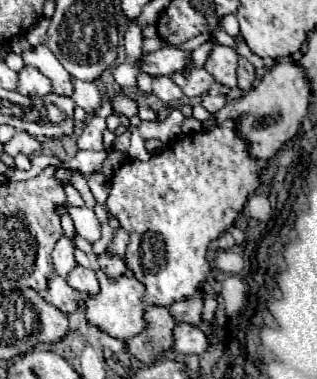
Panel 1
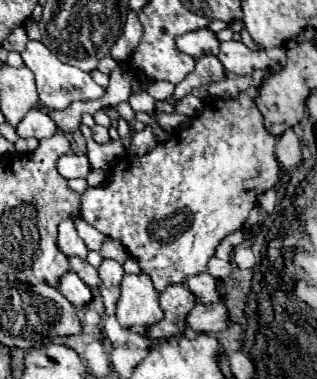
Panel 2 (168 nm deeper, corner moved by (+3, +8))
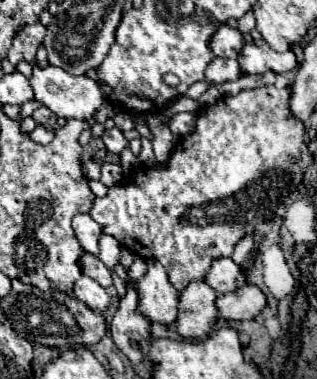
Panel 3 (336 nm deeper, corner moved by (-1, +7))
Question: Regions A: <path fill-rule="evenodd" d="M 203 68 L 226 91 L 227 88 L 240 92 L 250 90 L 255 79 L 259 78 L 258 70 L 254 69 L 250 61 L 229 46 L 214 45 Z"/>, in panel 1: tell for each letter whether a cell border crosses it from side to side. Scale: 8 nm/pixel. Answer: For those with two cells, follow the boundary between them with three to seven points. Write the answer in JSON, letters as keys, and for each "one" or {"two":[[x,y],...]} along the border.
{"A":{"two":[[238,54],[235,67],[236,89]]}}

